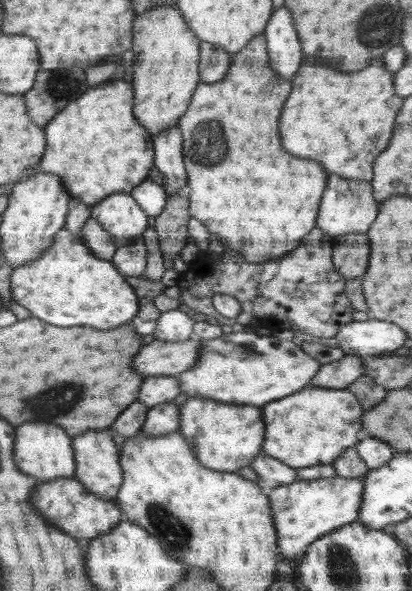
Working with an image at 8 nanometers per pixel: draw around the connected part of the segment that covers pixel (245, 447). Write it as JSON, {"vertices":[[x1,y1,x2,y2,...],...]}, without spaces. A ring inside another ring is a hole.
{"vertices":[[188,398,180,408,181,419,179,433,195,449,195,456,201,465,223,472,235,472,249,466,261,454,261,444,265,440,265,422,262,407,241,404,233,406,211,398]]}

